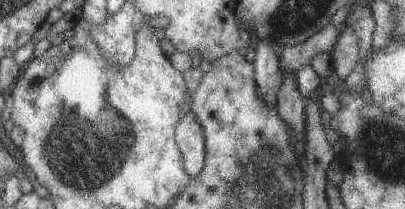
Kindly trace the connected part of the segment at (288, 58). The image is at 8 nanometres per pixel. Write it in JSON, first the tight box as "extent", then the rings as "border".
{"extent":[279,23,343,73],"border":[[[327,23],[325,29],[317,31],[309,41],[295,47],[285,47],[279,55],[281,73],[297,73],[303,65],[311,65],[311,59],[317,53],[331,53],[341,29],[343,27],[333,27],[333,23]]]}

